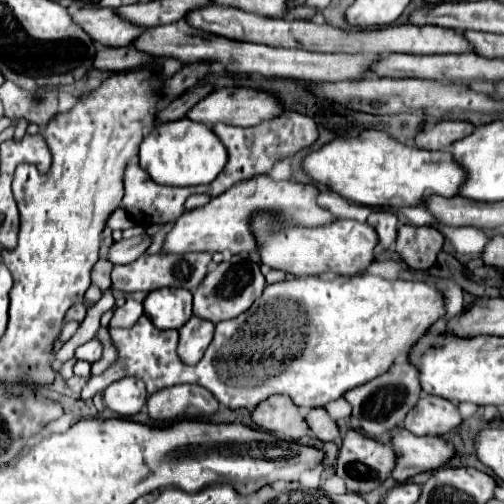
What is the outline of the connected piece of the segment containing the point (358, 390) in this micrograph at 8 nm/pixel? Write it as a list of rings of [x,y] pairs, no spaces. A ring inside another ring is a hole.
[[[403,361],[403,363],[395,363],[387,373],[375,377],[373,381],[347,391],[345,399],[351,403],[353,415],[359,419],[361,429],[371,437],[379,437],[403,423],[405,415],[417,405],[419,395],[421,395],[419,369],[415,367],[415,363]],[[391,411],[393,411],[393,415],[391,415]]]

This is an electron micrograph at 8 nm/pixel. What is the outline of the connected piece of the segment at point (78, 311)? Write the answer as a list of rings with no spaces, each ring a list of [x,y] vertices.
[[[84,303],[75,304],[67,313],[65,313],[65,321],[83,321],[87,313],[87,307]]]

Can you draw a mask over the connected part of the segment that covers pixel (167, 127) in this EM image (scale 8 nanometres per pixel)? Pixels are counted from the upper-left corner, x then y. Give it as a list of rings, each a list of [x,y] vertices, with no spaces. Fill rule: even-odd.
[[[187,117],[159,123],[141,143],[139,163],[155,179],[155,183],[185,187],[185,185],[203,185],[211,183],[225,167],[227,149],[219,137],[203,123],[195,123]]]

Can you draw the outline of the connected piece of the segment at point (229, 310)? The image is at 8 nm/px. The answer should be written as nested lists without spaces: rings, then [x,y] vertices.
[[[233,255],[229,263],[223,261],[213,271],[209,271],[207,277],[201,281],[201,285],[193,291],[193,315],[207,319],[211,323],[233,319],[245,313],[253,305],[253,301],[261,297],[263,289],[265,289],[265,277],[259,271],[259,265],[245,255]]]

